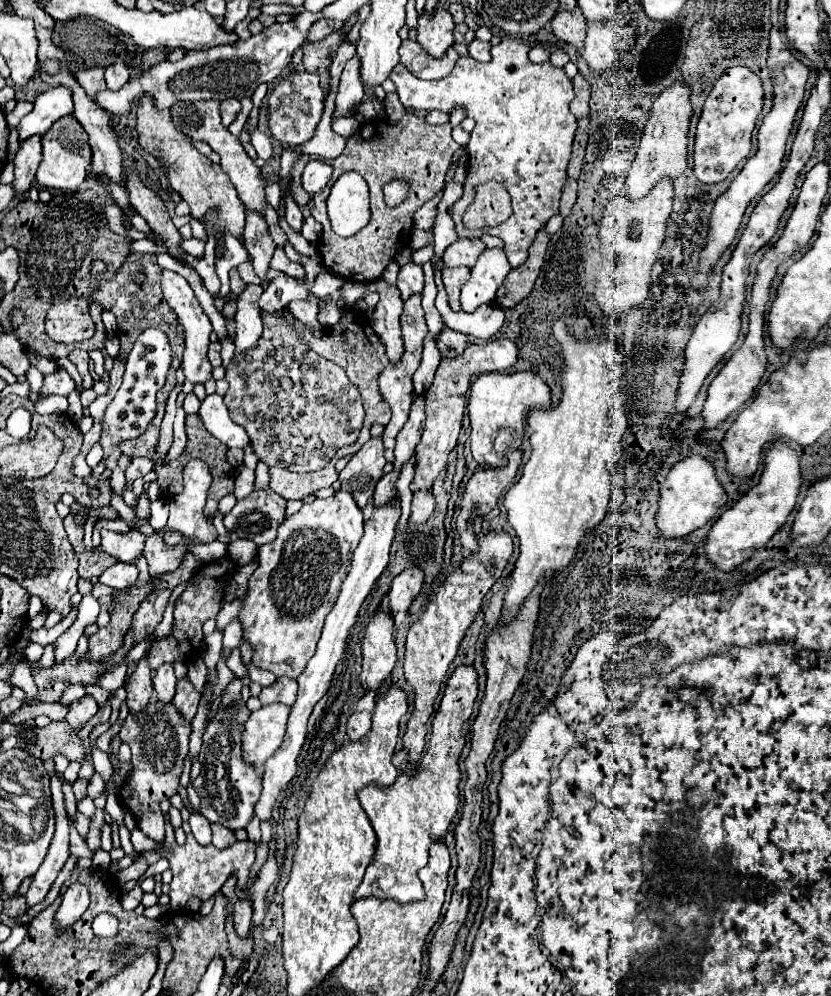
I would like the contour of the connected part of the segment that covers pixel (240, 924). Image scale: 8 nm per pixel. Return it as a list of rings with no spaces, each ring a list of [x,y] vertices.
[[[237,899],[235,907],[233,907],[233,925],[235,925],[235,933],[239,937],[249,937],[249,929],[251,929],[251,915],[253,915],[253,909],[251,909],[251,901],[243,901],[243,899]]]

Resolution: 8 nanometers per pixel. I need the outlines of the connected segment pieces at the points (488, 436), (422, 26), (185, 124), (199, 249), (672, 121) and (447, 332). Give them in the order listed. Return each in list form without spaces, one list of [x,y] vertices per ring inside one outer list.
[[[487,373],[475,379],[475,383],[471,385],[467,409],[471,419],[471,453],[479,467],[503,467],[507,463],[505,453],[521,447],[527,413],[535,407],[549,405],[549,387],[537,373]]]
[[[437,7],[433,13],[423,11],[417,25],[417,41],[431,57],[443,57],[445,49],[453,45],[453,17],[447,9]]]
[[[207,99],[207,101],[183,101],[183,103],[173,103],[171,105],[171,119],[175,127],[187,135],[189,139],[195,141],[205,141],[215,153],[221,157],[221,167],[229,175],[231,183],[235,185],[239,199],[243,205],[251,211],[259,211],[263,215],[263,205],[265,205],[265,177],[261,175],[261,169],[249,159],[239,143],[237,137],[229,133],[227,127],[221,125],[221,115],[219,115],[219,101],[217,99]]]
[[[195,238],[182,239],[181,247],[195,258],[201,257],[205,253],[205,242]]]
[[[677,81],[667,89],[663,89],[659,97],[653,99],[637,155],[627,175],[627,195],[631,199],[639,199],[641,195],[647,195],[657,183],[657,179],[665,175],[675,179],[687,169],[687,133],[693,115],[689,95],[691,95],[689,85],[685,81]]]
[[[447,325],[435,337],[435,341],[437,341],[437,349],[441,353],[441,359],[453,359],[453,357],[457,357],[469,345],[469,339],[467,339],[465,333],[459,333],[459,331],[455,331],[455,329],[447,327]]]

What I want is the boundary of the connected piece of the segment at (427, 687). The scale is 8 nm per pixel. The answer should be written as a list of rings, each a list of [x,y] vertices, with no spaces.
[[[493,529],[487,533],[479,533],[479,551],[471,553],[461,561],[461,565],[443,581],[439,591],[431,597],[419,621],[415,621],[409,627],[405,641],[405,677],[413,687],[415,701],[413,701],[411,719],[407,721],[407,729],[403,735],[403,745],[409,751],[411,763],[417,763],[425,749],[425,735],[429,719],[433,715],[433,705],[439,695],[441,681],[445,679],[449,665],[457,655],[457,647],[467,627],[473,623],[477,611],[481,609],[483,597],[495,585],[497,577],[503,575],[503,569],[507,567],[511,553],[513,553],[513,541],[509,533]]]

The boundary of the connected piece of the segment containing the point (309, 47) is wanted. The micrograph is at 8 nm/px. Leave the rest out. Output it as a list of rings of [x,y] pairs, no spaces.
[[[333,31],[327,39],[311,43],[303,41],[303,65],[307,71],[317,71],[321,75],[321,83],[325,83],[325,93],[329,91],[329,67],[331,61],[325,59],[325,51],[329,51],[329,43],[337,43],[337,31]]]

